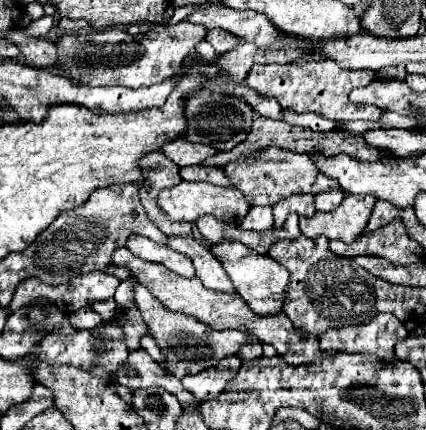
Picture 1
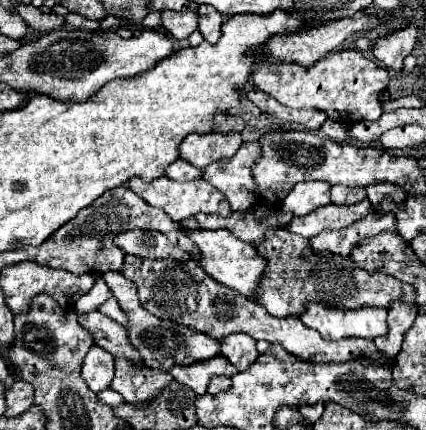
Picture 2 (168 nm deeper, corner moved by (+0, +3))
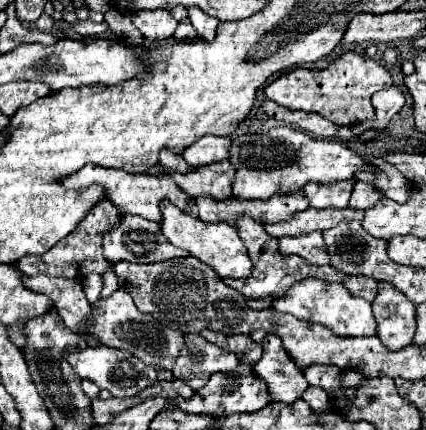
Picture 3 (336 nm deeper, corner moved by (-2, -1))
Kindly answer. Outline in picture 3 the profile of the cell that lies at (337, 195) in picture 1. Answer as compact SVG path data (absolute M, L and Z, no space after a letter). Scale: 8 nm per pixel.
M355 182L355 188L351 192L351 200L349 200L349 208L355 208L355 210L369 210L371 206L375 206L375 202L381 198L381 194L371 186L371 184L365 184L365 182Z

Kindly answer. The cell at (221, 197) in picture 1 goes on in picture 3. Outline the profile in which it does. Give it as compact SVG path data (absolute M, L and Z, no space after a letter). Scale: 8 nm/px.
M85 164L85 168L81 168L79 172L67 176L63 180L63 184L67 188L85 188L91 184L101 184L105 188L105 198L109 198L115 206L123 208L127 214L137 214L143 216L147 220L155 220L157 224L163 222L163 212L159 212L159 204L163 204L163 200L171 200L171 204L175 204L177 208L183 208L183 212L193 208L193 198L185 196L185 192L175 184L175 180L171 180L171 176L167 174L139 174L133 176L129 172L117 170L117 168L101 168L95 164Z

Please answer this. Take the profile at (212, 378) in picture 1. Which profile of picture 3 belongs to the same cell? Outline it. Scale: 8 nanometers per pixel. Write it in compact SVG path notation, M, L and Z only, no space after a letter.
M187 334L185 348L181 350L171 372L191 390L199 390L203 388L203 384L207 384L211 374L233 372L237 364L239 360L233 352L207 342L201 334Z

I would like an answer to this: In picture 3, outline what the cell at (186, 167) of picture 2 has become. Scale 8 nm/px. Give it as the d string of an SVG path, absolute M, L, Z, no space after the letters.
M161 150L159 162L163 164L163 168L173 170L173 172L189 172L189 170L191 170L191 166L187 166L187 162L183 160L183 156L173 154L173 152L169 152L169 150L165 150L165 152Z

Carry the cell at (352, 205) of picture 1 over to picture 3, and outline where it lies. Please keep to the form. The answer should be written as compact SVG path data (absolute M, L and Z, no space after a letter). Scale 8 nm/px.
M307 208L303 212L297 212L293 218L281 222L281 224L265 224L267 234L275 236L275 238L283 238L283 236L297 236L297 234L307 234L313 230L327 230L333 228L335 224L343 222L343 220L363 220L363 210L337 210L337 208L327 208L327 210L315 210L315 208Z

